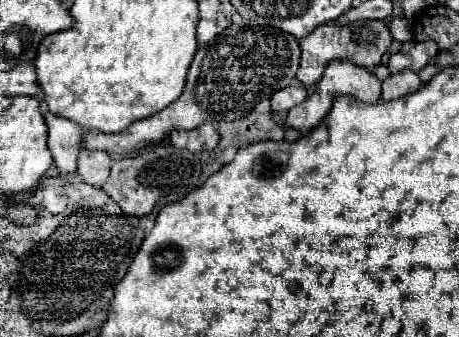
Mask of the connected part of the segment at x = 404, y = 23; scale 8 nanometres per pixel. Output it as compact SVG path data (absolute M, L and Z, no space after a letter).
M401 17L401 19L393 19L393 21L389 23L389 31L391 31L393 39L399 41L399 43L405 43L405 41L411 41L411 39L413 39L411 25L409 25L409 21L403 19L403 17Z

